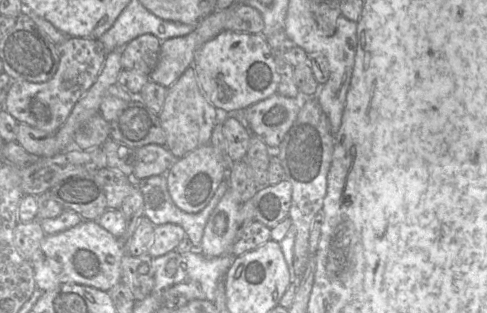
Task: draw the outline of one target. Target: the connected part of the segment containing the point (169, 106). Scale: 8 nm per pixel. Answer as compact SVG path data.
M193 66L188 67L167 88L164 105L158 117L166 136L165 147L175 158L181 158L189 152L210 143L212 130L218 121L218 109L202 93Z

